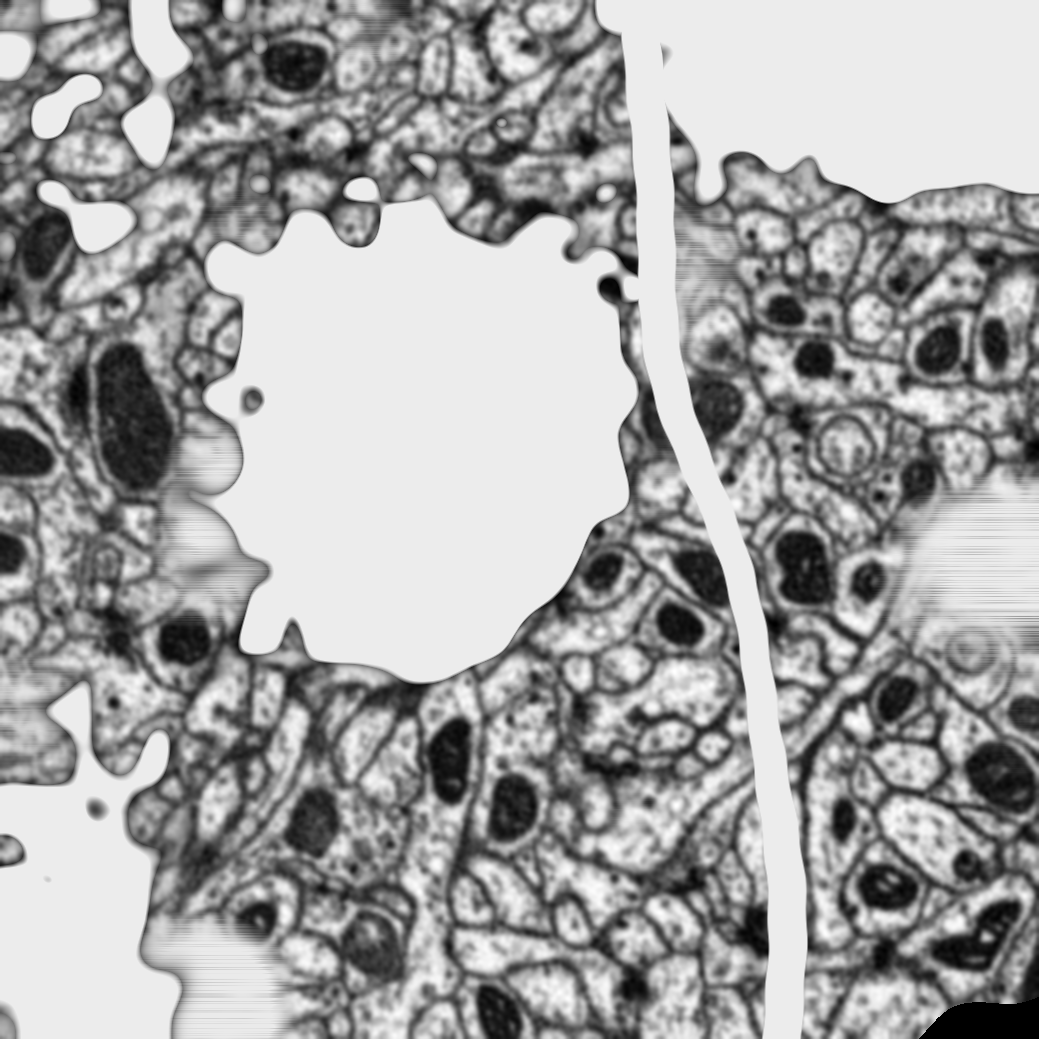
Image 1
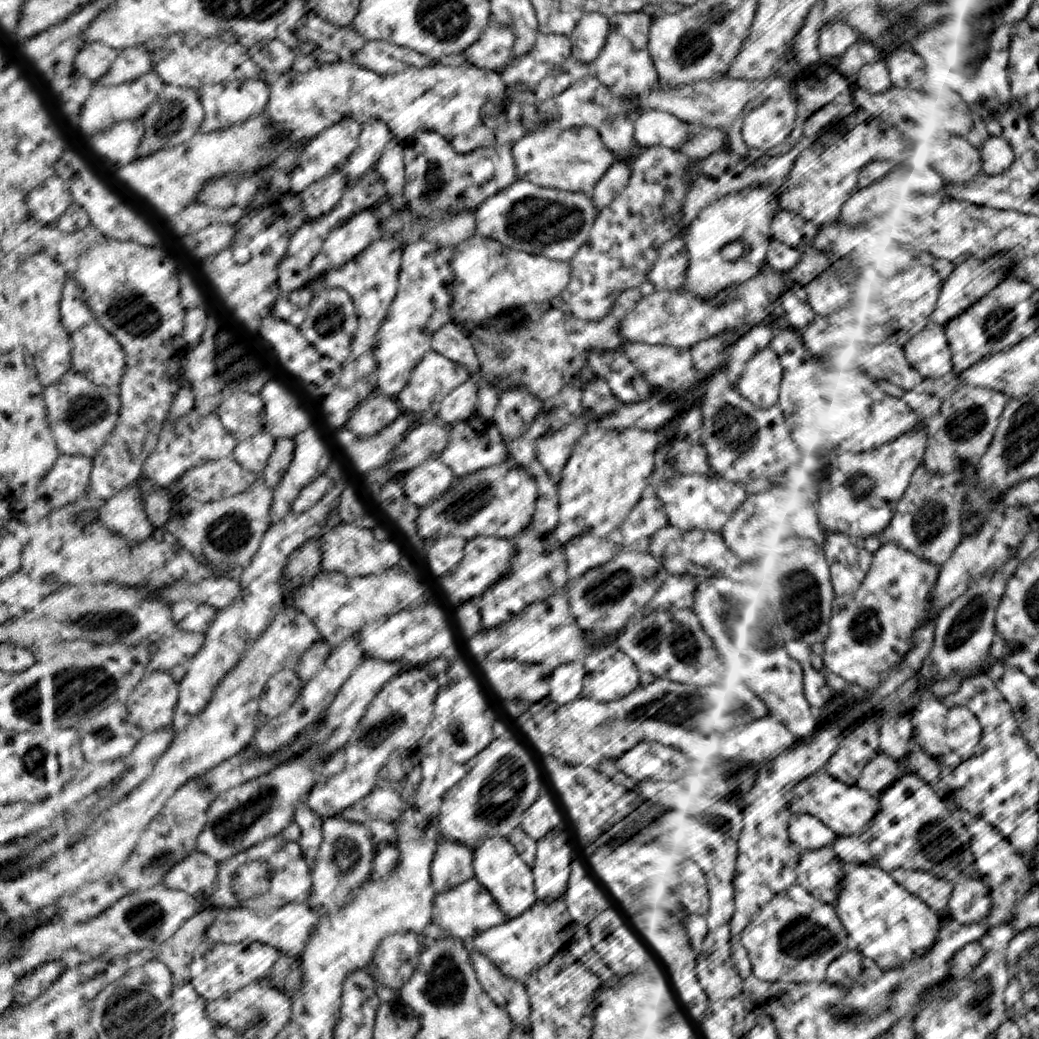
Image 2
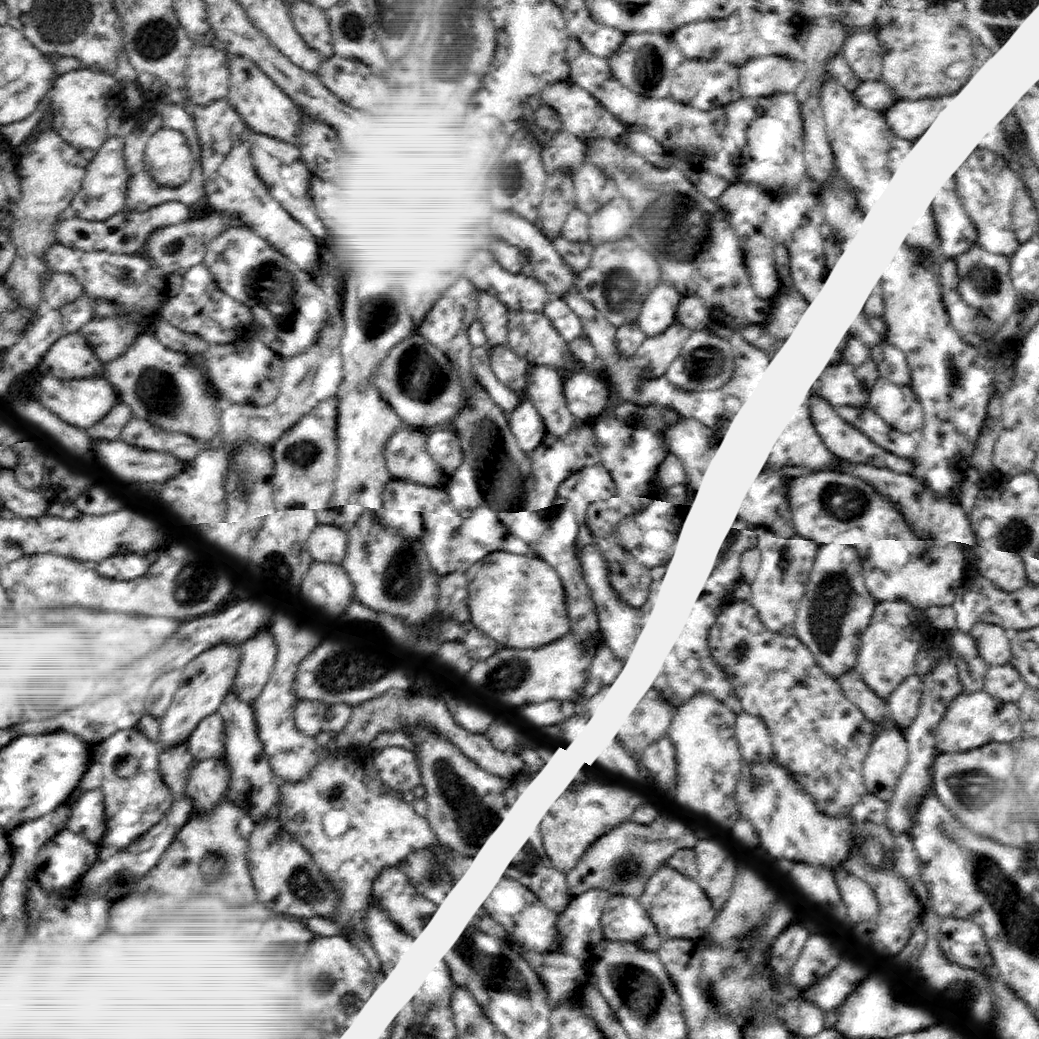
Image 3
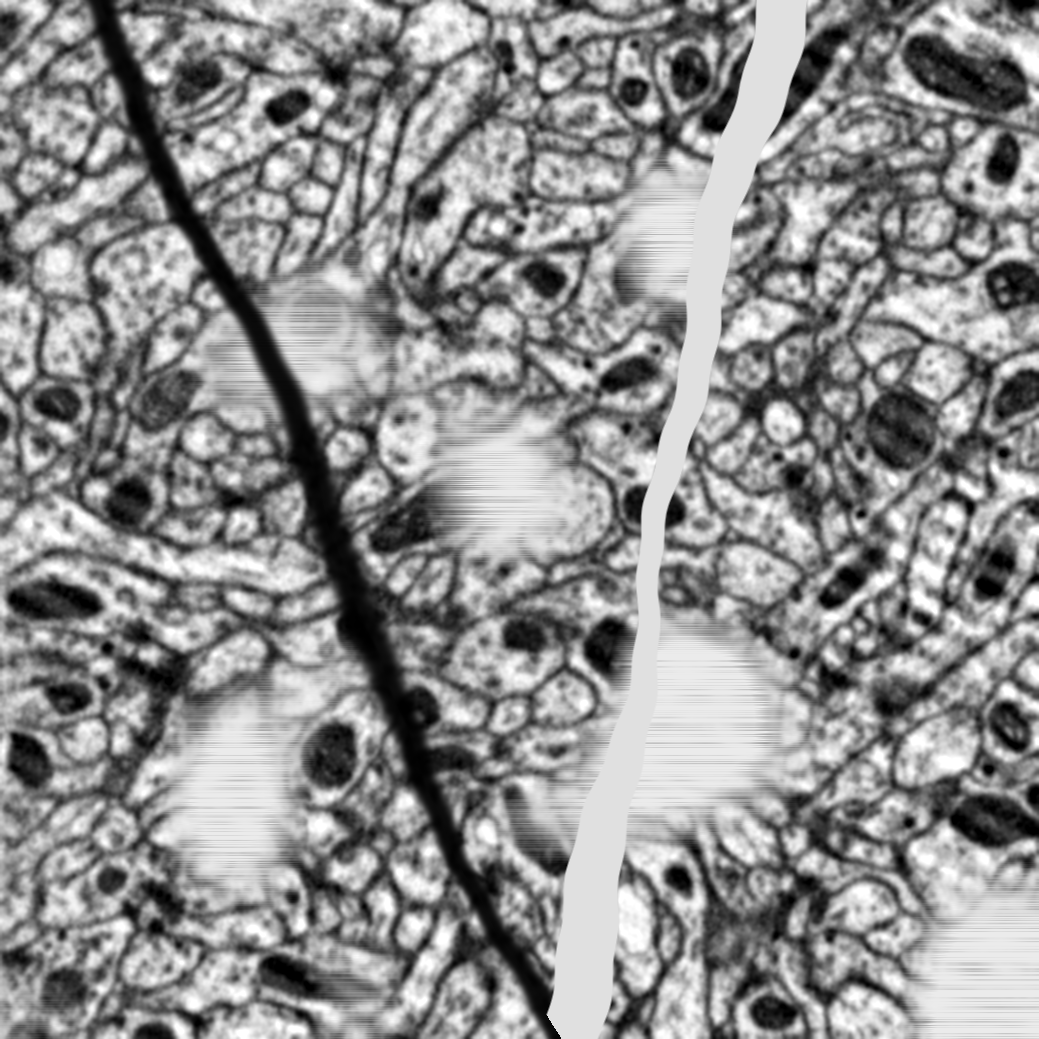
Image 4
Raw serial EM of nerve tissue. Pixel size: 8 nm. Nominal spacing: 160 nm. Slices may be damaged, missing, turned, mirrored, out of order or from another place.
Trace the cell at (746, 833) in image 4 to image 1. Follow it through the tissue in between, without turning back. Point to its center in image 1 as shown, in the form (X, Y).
(914, 767)

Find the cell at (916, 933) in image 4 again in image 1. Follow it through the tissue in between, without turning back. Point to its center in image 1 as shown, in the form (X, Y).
(986, 822)

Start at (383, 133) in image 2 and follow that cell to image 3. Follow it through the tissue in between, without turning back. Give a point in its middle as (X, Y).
(903, 446)

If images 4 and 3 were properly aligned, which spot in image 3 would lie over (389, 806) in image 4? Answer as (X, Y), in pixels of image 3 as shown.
(190, 342)

